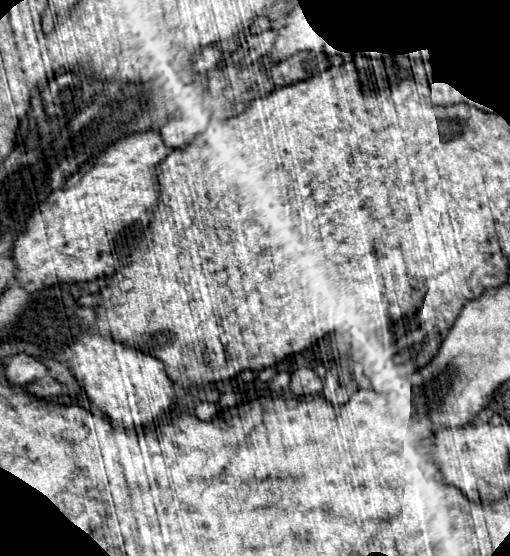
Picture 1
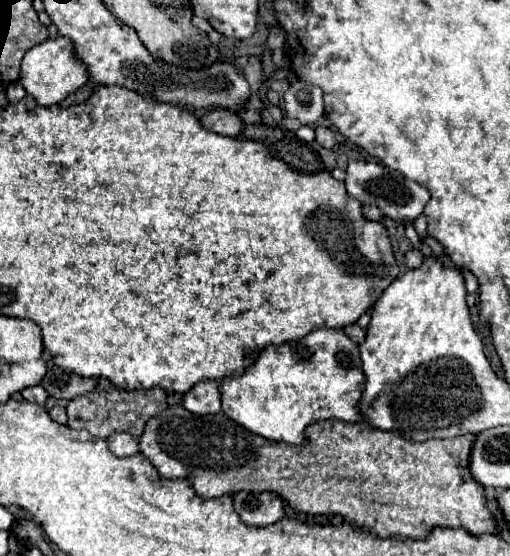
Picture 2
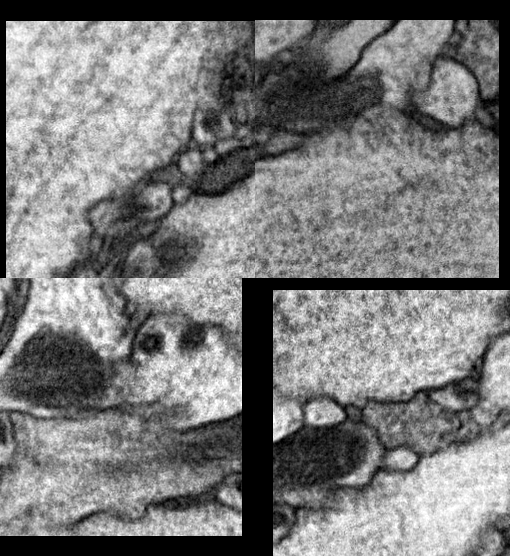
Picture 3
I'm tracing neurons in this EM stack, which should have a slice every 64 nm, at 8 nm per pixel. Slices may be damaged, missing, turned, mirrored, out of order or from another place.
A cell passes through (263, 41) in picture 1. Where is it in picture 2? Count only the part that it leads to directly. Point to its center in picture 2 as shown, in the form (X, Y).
(36, 395)

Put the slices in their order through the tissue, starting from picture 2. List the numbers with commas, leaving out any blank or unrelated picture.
2, 3, 1

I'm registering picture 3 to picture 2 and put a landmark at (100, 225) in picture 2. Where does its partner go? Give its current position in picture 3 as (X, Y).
(397, 244)

